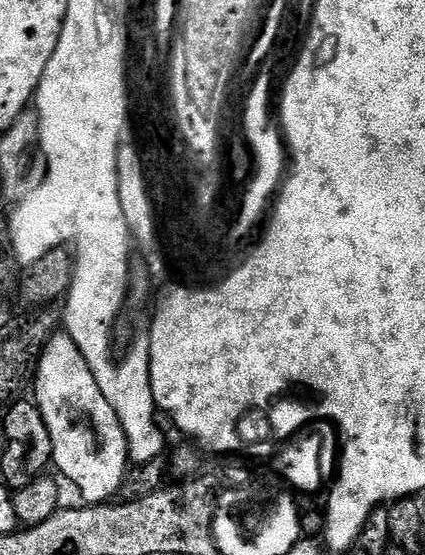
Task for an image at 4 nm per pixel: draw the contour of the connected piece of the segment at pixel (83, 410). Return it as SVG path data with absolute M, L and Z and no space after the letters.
M69 332L55 333L43 349L32 381L33 389L33 400L52 439L53 468L58 468L78 488L86 505L100 505L117 498L128 466L124 427L116 411L112 411L112 403L104 399L96 375L92 375Z

